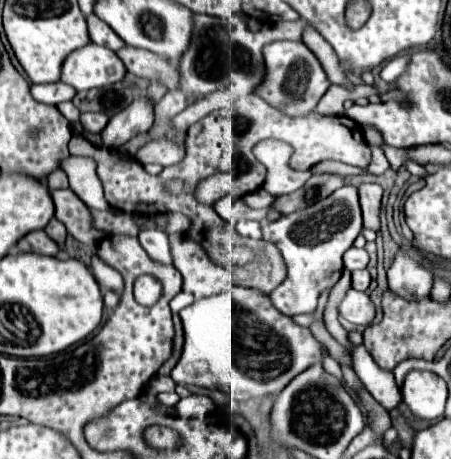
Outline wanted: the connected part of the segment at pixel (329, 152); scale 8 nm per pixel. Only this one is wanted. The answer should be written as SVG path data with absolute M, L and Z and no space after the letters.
M248 96L240 100L240 108L234 110L234 170L230 174L242 174L250 176L250 192L258 190L266 176L266 166L260 164L254 154L252 146L258 140L264 138L276 138L290 142L294 148L294 156L290 160L290 166L294 170L310 170L314 164L322 160L338 160L350 166L366 168L370 164L370 148L366 146L364 134L360 136L362 126L354 124L348 116L322 116L322 114L308 114L300 118L290 118L282 114L280 110L272 108L258 96Z

